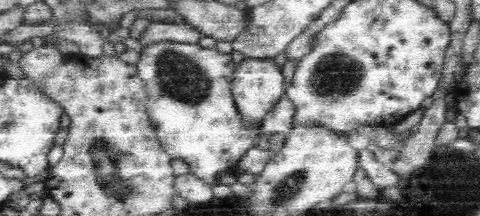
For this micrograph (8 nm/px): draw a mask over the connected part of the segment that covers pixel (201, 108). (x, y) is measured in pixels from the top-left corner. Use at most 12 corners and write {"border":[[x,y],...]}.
{"border":[[143,45],[147,112],[206,183],[256,144],[217,48]]}

